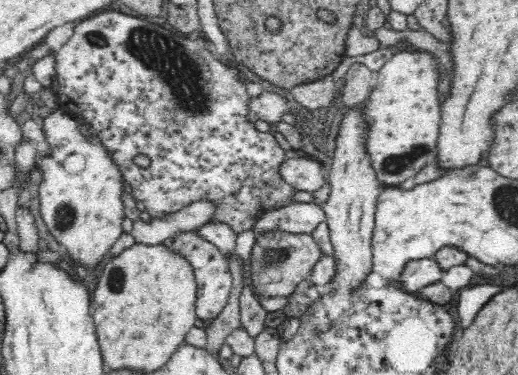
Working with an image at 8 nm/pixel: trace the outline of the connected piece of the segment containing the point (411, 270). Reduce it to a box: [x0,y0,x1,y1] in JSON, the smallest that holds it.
[401,257,444,292]

